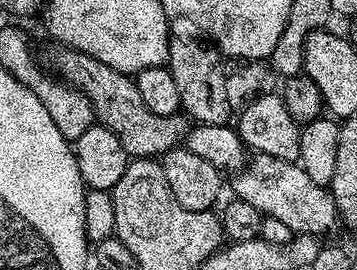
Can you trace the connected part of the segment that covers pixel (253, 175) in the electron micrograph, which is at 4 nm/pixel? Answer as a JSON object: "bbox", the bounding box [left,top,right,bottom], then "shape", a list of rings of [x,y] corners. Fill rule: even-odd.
{"bbox":[232,153,339,235],"shape":[[[253,153],[246,160],[244,168],[232,174],[233,193],[236,200],[251,203],[255,211],[265,217],[279,219],[287,223],[294,235],[329,233],[339,225],[337,208],[332,192],[326,186],[314,183],[307,176],[307,171],[296,161],[275,159],[271,155]]]}

